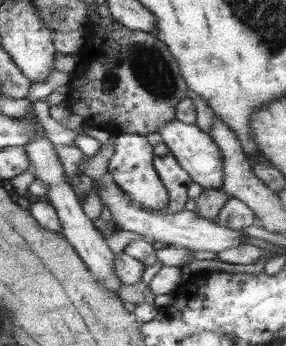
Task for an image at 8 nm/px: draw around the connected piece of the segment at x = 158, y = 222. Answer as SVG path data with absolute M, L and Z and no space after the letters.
M111 136L110 140L102 146L101 150L93 156L84 155L77 163L79 173L90 176L93 186L96 186L96 192L102 201L104 207L109 208L116 222L117 229L136 232L140 236L146 236L148 239L162 242L166 245L184 247L194 252L209 251L221 252L221 250L246 245L250 242L256 243L250 236L244 235L240 229L230 229L218 226L214 221L198 217L194 211L184 209L177 213L168 213L164 211L150 211L135 204L112 180L109 175L108 166L113 156L113 140L116 136Z

